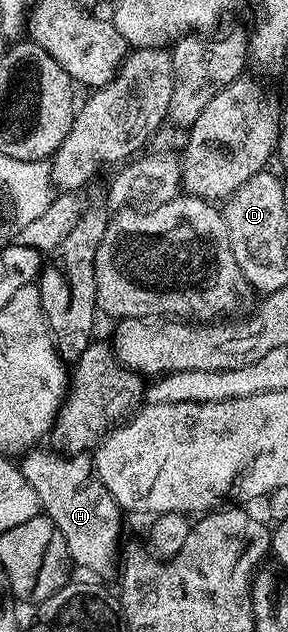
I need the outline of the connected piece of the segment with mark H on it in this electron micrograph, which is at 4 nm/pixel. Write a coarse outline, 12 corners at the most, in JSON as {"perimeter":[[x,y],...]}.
{"perimeter":[[87,453],[18,465],[68,557],[115,579],[120,505]]}

